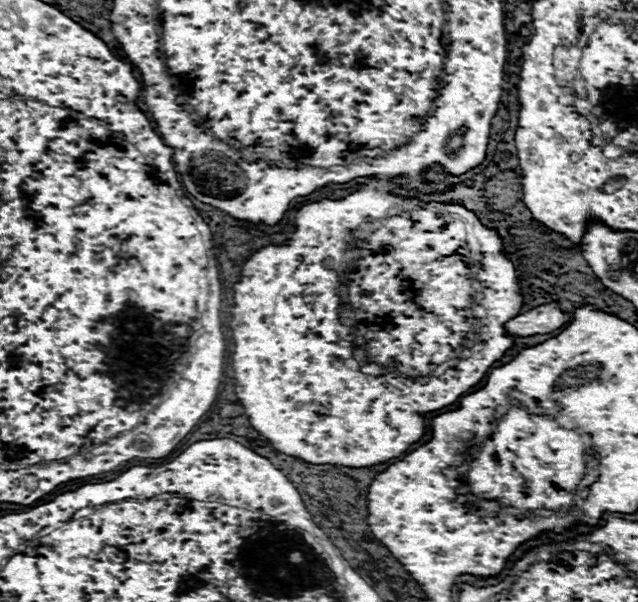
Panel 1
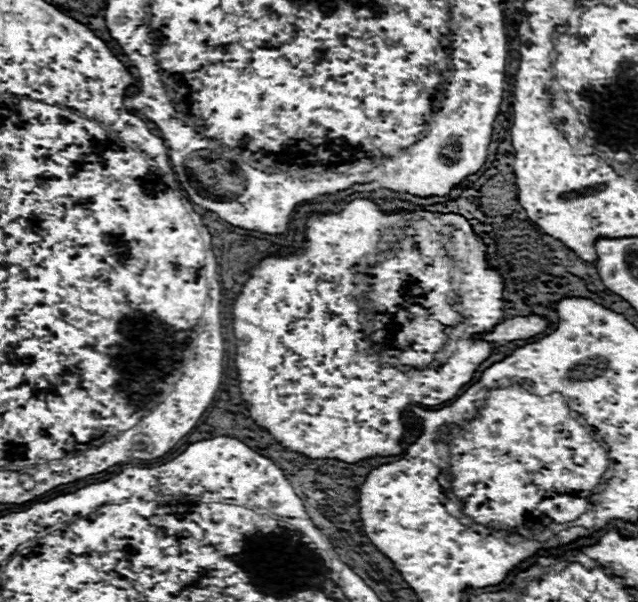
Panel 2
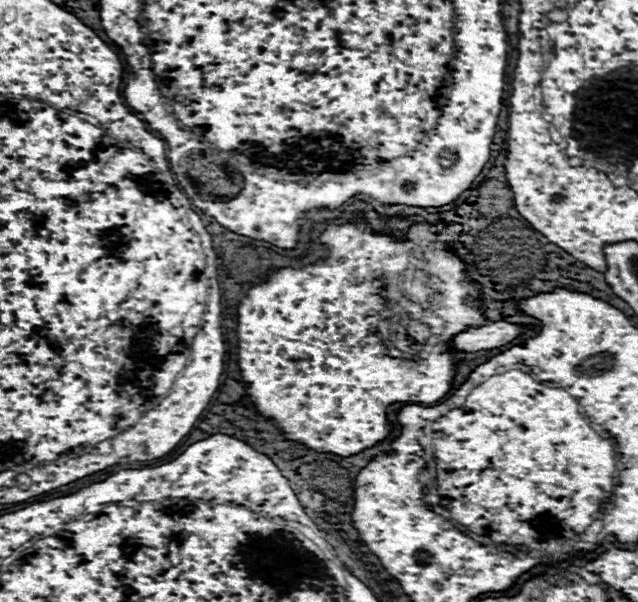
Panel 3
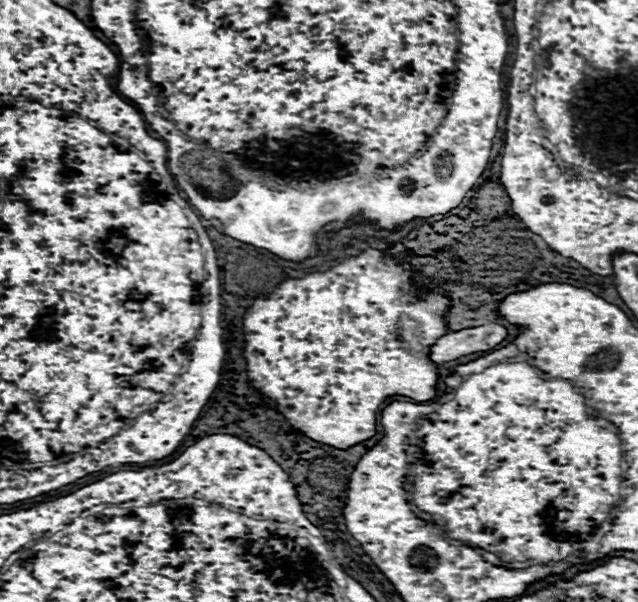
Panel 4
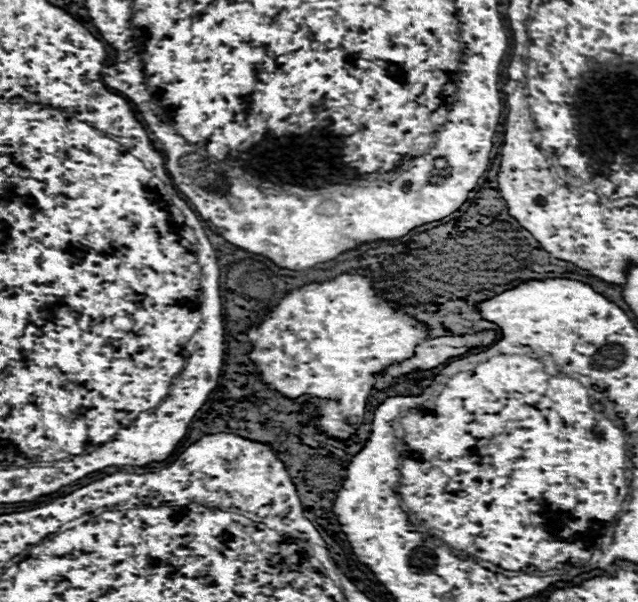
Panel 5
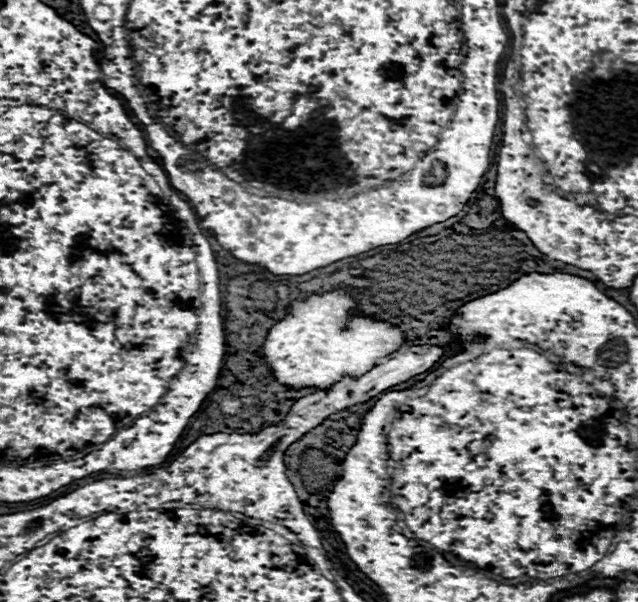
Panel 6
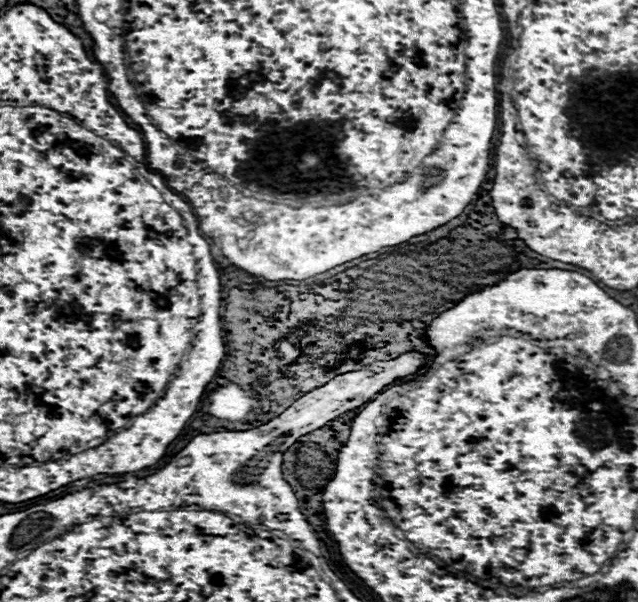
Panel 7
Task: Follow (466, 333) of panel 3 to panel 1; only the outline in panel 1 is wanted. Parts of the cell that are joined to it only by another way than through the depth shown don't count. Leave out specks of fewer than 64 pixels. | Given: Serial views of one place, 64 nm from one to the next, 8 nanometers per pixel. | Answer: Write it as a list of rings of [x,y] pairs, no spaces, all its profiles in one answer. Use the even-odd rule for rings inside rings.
[[[542,304],[526,314],[514,316],[504,324],[506,334],[510,336],[534,336],[548,334],[568,322],[568,314],[560,310],[558,304]]]

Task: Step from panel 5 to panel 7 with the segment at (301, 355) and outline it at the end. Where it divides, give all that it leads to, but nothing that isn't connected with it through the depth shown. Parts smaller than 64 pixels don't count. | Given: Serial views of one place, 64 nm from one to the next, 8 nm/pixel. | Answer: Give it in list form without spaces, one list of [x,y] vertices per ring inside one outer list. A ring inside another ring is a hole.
[[[282,340],[280,346],[278,346],[278,350],[280,350],[280,362],[282,362],[282,364],[288,364],[288,362],[292,362],[296,356],[300,356],[300,350],[294,346],[294,342]]]

